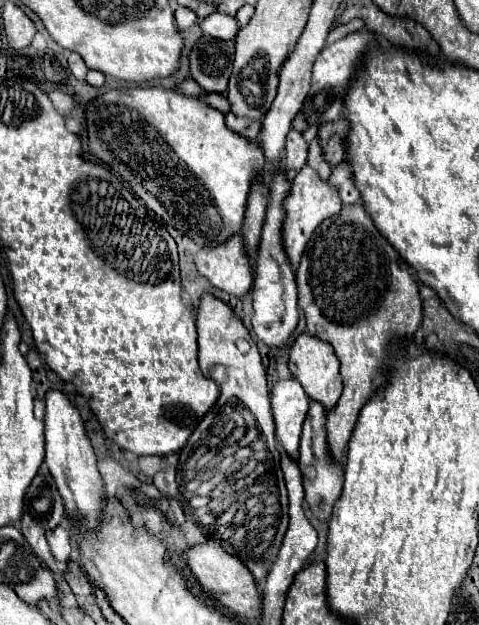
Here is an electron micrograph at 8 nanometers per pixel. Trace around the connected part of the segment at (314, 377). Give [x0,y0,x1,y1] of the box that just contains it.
[288,331,342,409]

